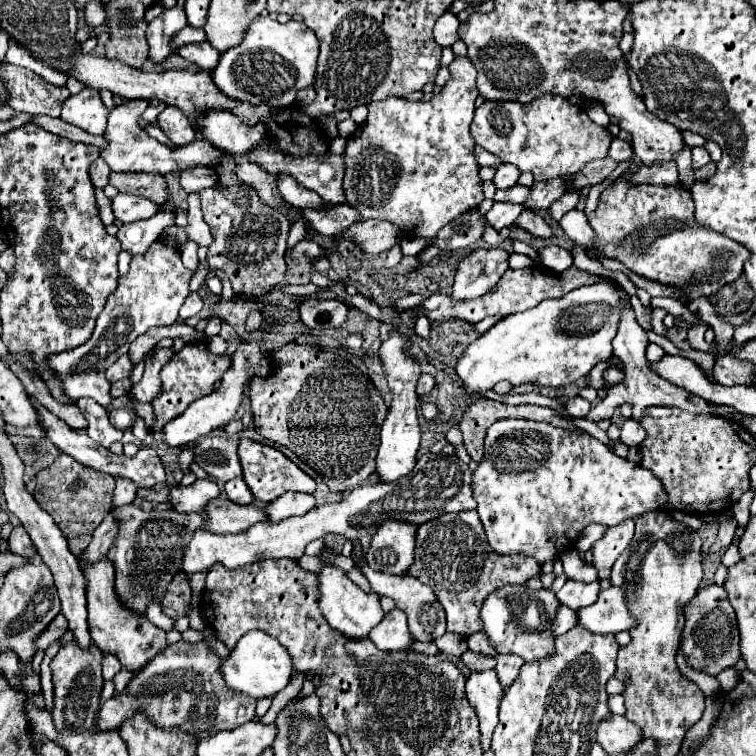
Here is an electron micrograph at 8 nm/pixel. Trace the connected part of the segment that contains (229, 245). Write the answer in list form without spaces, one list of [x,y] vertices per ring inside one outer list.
[[[245,184],[227,186],[223,190],[207,188],[199,196],[201,196],[203,220],[209,224],[211,234],[215,238],[215,242],[209,246],[207,262],[209,262],[209,266],[213,270],[223,270],[229,276],[229,280],[233,284],[235,296],[241,296],[241,298],[261,298],[267,292],[271,292],[275,286],[279,286],[283,282],[285,270],[287,270],[285,246],[287,246],[287,236],[289,236],[289,222],[285,220],[285,216],[281,216],[273,208],[263,206],[259,196],[251,188],[247,188]]]

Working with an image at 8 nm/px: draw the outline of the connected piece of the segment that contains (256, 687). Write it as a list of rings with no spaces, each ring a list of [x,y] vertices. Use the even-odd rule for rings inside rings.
[[[259,630],[247,632],[231,650],[231,656],[223,660],[223,678],[227,686],[255,700],[273,698],[289,684],[293,674],[295,674],[295,668],[291,664],[291,656],[287,656],[287,648],[283,648],[279,640],[275,640],[273,636],[267,636],[265,632],[259,632]]]

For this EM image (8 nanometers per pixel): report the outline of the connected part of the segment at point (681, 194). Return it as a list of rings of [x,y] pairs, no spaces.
[[[615,178],[599,198],[597,208],[587,214],[587,222],[597,232],[599,256],[621,262],[629,272],[647,280],[675,286],[687,294],[687,300],[709,298],[725,284],[737,280],[749,252],[739,242],[695,224],[691,214],[691,192],[675,186],[631,184],[627,178]]]

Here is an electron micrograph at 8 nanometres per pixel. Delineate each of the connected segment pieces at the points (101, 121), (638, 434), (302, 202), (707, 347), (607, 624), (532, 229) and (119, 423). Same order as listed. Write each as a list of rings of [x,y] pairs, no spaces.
[[[85,86],[79,94],[69,96],[69,100],[63,102],[61,120],[79,126],[89,134],[105,134],[107,114],[109,110],[101,102],[99,92]]]
[[[627,420],[621,426],[621,442],[625,442],[627,446],[639,446],[645,438],[645,430],[641,428],[639,422],[635,420]]]
[[[285,174],[279,176],[279,190],[281,190],[281,196],[297,208],[313,208],[313,210],[325,208],[325,202],[319,194],[307,190],[299,182],[295,182],[295,178],[291,176],[285,176]]]
[[[695,324],[695,326],[691,326],[691,328],[689,328],[689,346],[691,346],[693,350],[699,350],[699,352],[715,354],[717,348],[711,346],[711,344],[707,344],[707,342],[703,340],[703,334],[705,334],[707,328],[709,328],[707,324]]]
[[[607,588],[599,592],[599,598],[589,608],[581,608],[577,612],[579,624],[597,634],[615,634],[623,630],[631,630],[635,618],[627,608],[627,598],[621,588]]]
[[[523,210],[523,212],[517,216],[515,226],[523,228],[523,230],[527,230],[529,234],[539,236],[539,238],[549,238],[549,236],[551,236],[549,224],[547,224],[537,212],[531,212],[531,210]]]
[[[119,408],[119,410],[113,410],[113,412],[109,414],[111,424],[113,424],[115,428],[119,428],[119,430],[129,430],[129,428],[133,426],[135,418],[137,418],[137,414],[135,414],[131,408]]]

